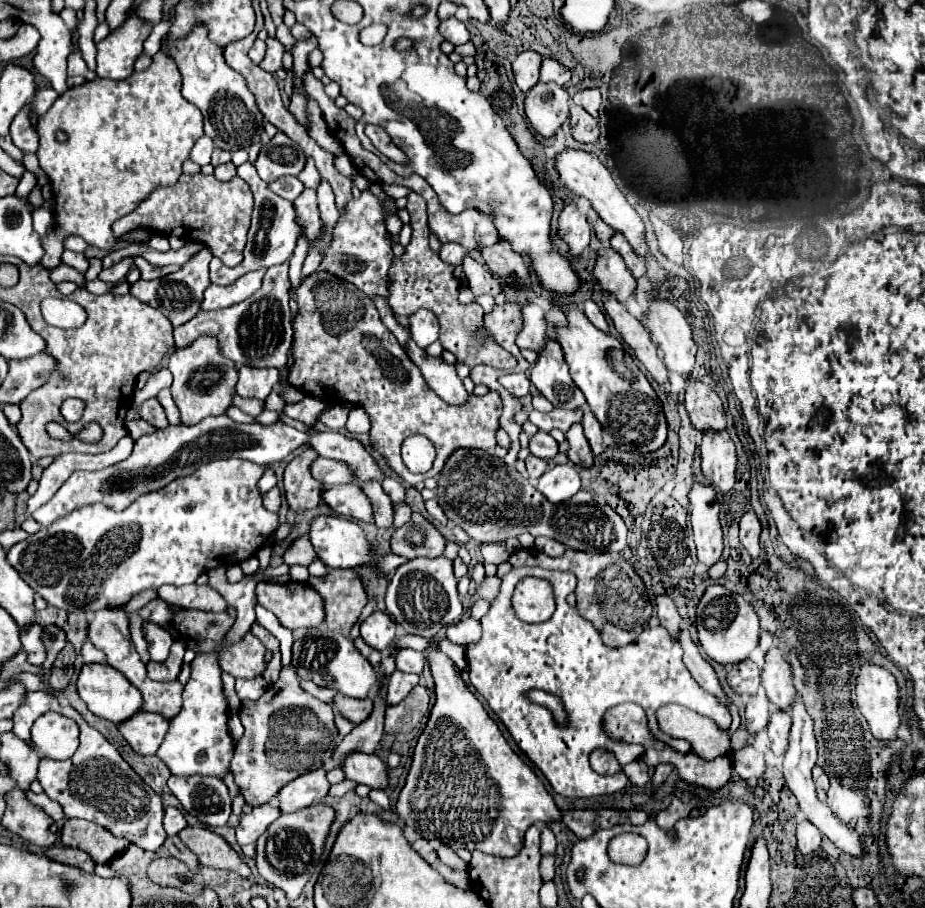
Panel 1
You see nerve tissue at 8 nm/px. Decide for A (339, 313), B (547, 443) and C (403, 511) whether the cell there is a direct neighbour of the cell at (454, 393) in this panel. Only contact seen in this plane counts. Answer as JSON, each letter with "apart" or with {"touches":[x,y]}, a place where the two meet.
{"A":{"touches":[428,385]},"B":"apart","C":"apart"}

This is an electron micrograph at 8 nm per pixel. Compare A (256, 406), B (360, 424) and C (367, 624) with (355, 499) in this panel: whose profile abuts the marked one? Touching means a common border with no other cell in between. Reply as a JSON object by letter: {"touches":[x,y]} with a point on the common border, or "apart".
{"A":"apart","B":"apart","C":"apart"}

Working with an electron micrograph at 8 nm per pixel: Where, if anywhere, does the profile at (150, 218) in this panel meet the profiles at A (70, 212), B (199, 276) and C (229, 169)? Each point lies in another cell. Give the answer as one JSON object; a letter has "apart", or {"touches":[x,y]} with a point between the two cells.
{"A":{"touches":[140,202]},"B":{"touches":[209,248]},"C":{"touches":[223,180]}}

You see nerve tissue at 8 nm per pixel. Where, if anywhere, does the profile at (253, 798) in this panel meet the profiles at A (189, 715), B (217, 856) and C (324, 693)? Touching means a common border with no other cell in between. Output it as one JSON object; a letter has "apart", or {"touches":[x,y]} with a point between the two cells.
{"A":{"touches":[232,756]},"B":"apart","C":{"touches":[312,695]}}

